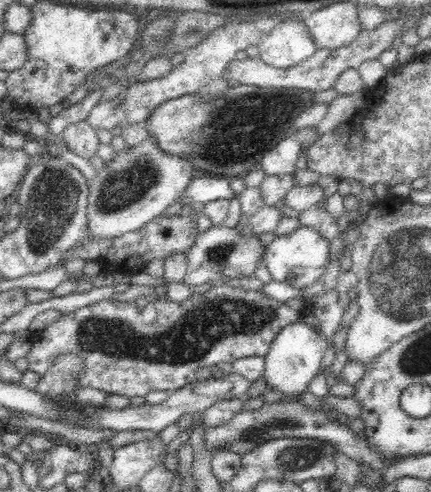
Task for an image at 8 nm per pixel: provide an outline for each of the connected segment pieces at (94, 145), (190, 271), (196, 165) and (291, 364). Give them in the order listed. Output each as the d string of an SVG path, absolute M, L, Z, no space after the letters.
M88 121L68 125L63 130L62 142L69 151L90 162L91 158L96 156L99 147L97 132Z
M209 227L196 236L190 250L185 254L186 274L183 282L192 287L195 284L210 282L210 280L217 282L220 278L253 276L262 254L265 253L258 235L253 239L248 239L248 237L238 235L234 227Z
M228 84L220 96L182 94L160 102L142 122L147 137L154 139L158 149L168 155L182 155L195 170L208 172L208 176L221 176L233 179L243 177L251 171L258 171L264 155L272 150L287 135L295 118L315 104L317 92L305 88L265 88L262 86Z
M298 320L289 323L275 336L265 354L266 368L263 377L268 387L284 394L284 400L307 394L308 385L321 370L327 348L328 340L320 327L313 327Z

